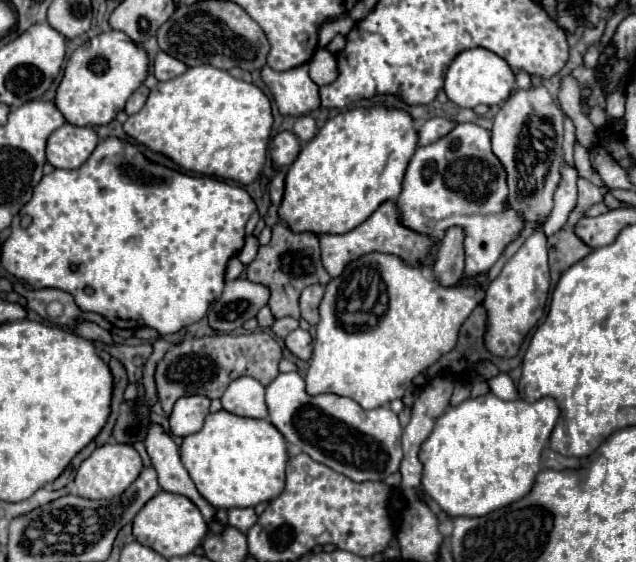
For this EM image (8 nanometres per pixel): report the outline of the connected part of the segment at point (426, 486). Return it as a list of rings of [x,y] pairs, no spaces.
[[[488,392],[486,396],[468,398],[462,404],[448,408],[434,424],[432,434],[420,446],[422,462],[422,490],[452,518],[456,516],[484,516],[492,510],[504,508],[528,494],[540,472],[540,454],[548,444],[550,432],[560,416],[554,398],[540,398],[536,402],[514,400],[506,402]]]

